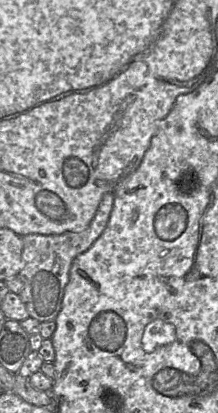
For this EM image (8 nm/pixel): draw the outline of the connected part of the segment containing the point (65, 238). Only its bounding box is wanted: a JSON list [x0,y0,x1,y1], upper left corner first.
[18,193,114,322]

